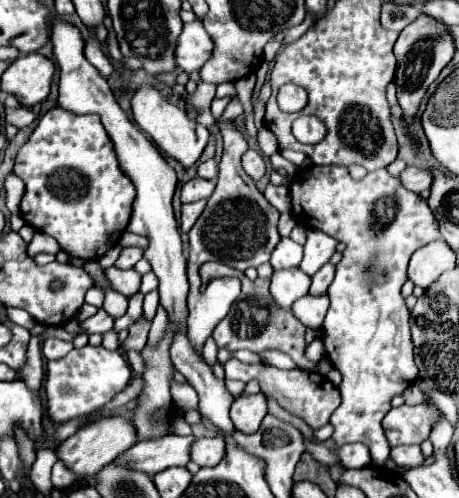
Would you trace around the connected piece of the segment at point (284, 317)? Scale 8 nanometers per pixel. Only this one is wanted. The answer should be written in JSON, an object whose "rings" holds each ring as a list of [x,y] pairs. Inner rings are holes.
{"rings":[[[210,262],[210,264],[204,264],[200,268],[203,274],[203,279],[207,279],[210,274],[236,274],[240,280],[242,280],[242,292],[240,292],[240,298],[236,300],[236,310],[232,308],[228,312],[228,316],[220,322],[220,326],[216,326],[212,338],[216,340],[218,348],[226,348],[230,346],[230,350],[240,350],[240,348],[246,348],[246,350],[252,350],[252,352],[260,352],[260,350],[268,350],[268,348],[274,348],[274,350],[282,350],[286,352],[298,368],[304,368],[304,370],[316,370],[318,364],[316,362],[310,362],[306,356],[304,356],[304,350],[306,350],[306,340],[304,340],[304,324],[300,324],[300,320],[296,320],[296,316],[292,312],[284,312],[284,308],[276,308],[276,304],[272,304],[272,296],[270,296],[270,280],[268,278],[256,278],[254,282],[248,280],[244,274],[220,264],[220,262]]]}

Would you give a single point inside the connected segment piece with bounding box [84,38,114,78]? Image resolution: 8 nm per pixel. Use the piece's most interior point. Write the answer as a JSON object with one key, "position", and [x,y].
{"position":[94,53]}

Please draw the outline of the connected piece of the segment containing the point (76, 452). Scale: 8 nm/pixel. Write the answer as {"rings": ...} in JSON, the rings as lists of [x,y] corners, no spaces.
{"rings":[[[100,418],[96,422],[90,422],[82,426],[74,436],[70,436],[66,442],[62,442],[56,448],[56,456],[64,466],[68,466],[78,480],[86,480],[88,476],[98,474],[106,464],[110,464],[116,456],[126,452],[136,442],[136,430],[130,424],[130,420],[124,418]]]}

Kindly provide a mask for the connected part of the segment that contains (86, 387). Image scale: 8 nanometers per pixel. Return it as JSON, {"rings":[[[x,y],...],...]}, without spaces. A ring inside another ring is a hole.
{"rings":[[[104,346],[74,348],[60,360],[50,360],[46,364],[46,412],[52,422],[68,422],[74,418],[84,418],[106,406],[116,394],[120,394],[132,378],[132,368],[126,358],[116,350],[106,350]]]}

